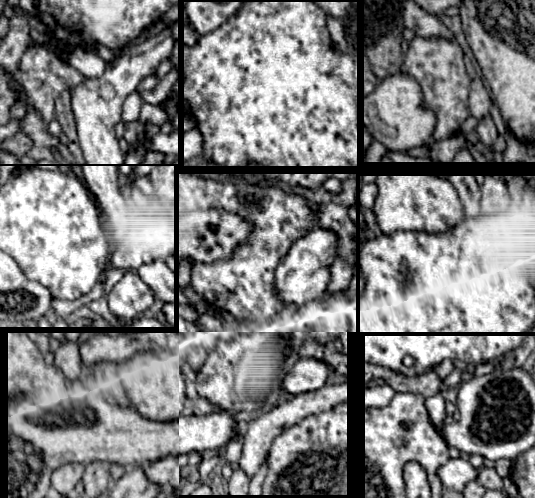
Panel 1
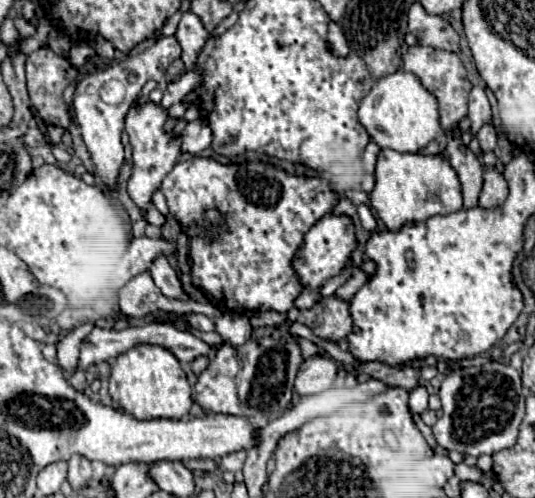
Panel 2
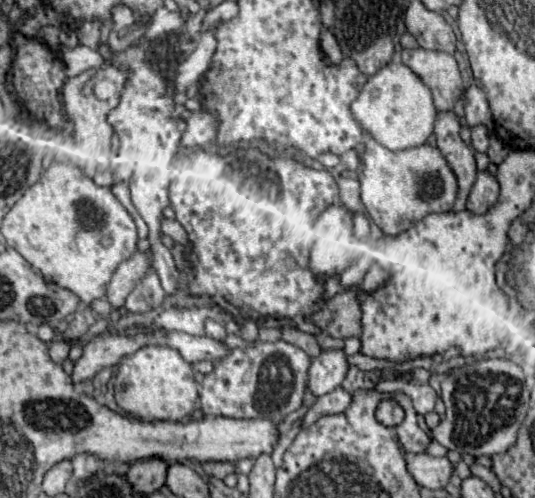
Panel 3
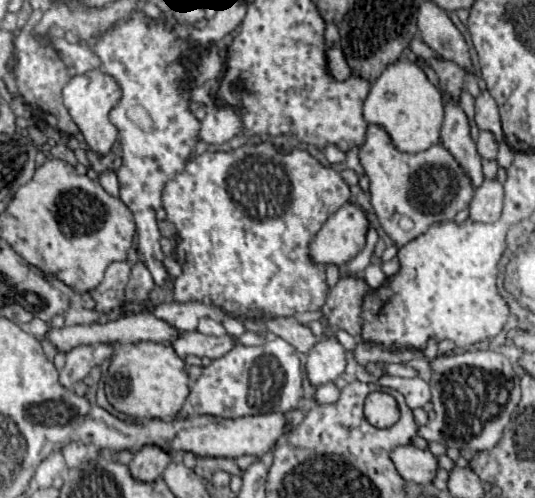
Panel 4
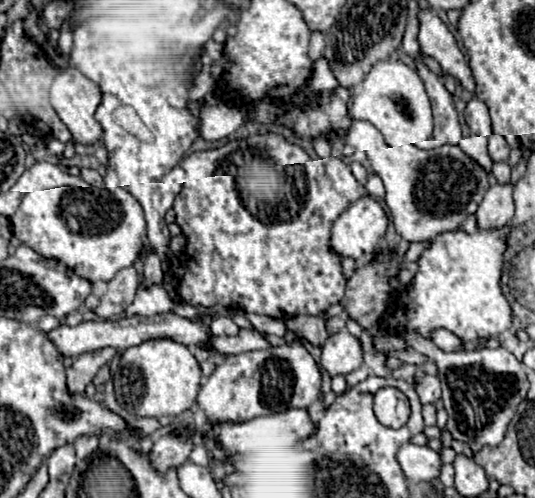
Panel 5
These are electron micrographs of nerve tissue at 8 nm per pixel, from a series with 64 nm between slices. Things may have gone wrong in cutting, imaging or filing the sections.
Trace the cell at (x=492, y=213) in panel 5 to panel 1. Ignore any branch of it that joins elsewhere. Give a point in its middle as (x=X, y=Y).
(x=496, y=199)

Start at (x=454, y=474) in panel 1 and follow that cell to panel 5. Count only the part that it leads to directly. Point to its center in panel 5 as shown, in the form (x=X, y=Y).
(x=418, y=464)

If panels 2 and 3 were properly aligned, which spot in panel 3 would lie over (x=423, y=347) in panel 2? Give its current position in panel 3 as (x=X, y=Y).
(x=430, y=350)

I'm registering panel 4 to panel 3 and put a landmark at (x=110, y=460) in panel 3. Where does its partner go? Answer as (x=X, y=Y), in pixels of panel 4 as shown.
(x=103, y=457)

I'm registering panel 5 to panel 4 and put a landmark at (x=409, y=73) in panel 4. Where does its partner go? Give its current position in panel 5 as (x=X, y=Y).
(x=398, y=74)

